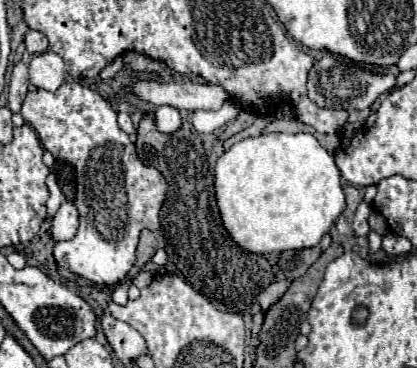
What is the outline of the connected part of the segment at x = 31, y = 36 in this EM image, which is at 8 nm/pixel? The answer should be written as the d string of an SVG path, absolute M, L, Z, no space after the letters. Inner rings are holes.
M28 31L24 37L24 43L26 43L28 53L32 53L32 55L48 51L48 39L40 31Z

